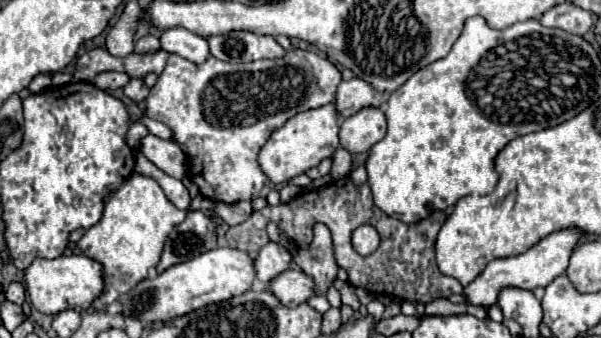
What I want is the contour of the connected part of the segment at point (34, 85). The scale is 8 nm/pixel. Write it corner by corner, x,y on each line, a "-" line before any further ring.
39,74
39,76
35,76
33,82
29,84
29,90
35,92
35,94
39,94
39,92
45,92
49,86
51,86
51,76
49,76
49,74

